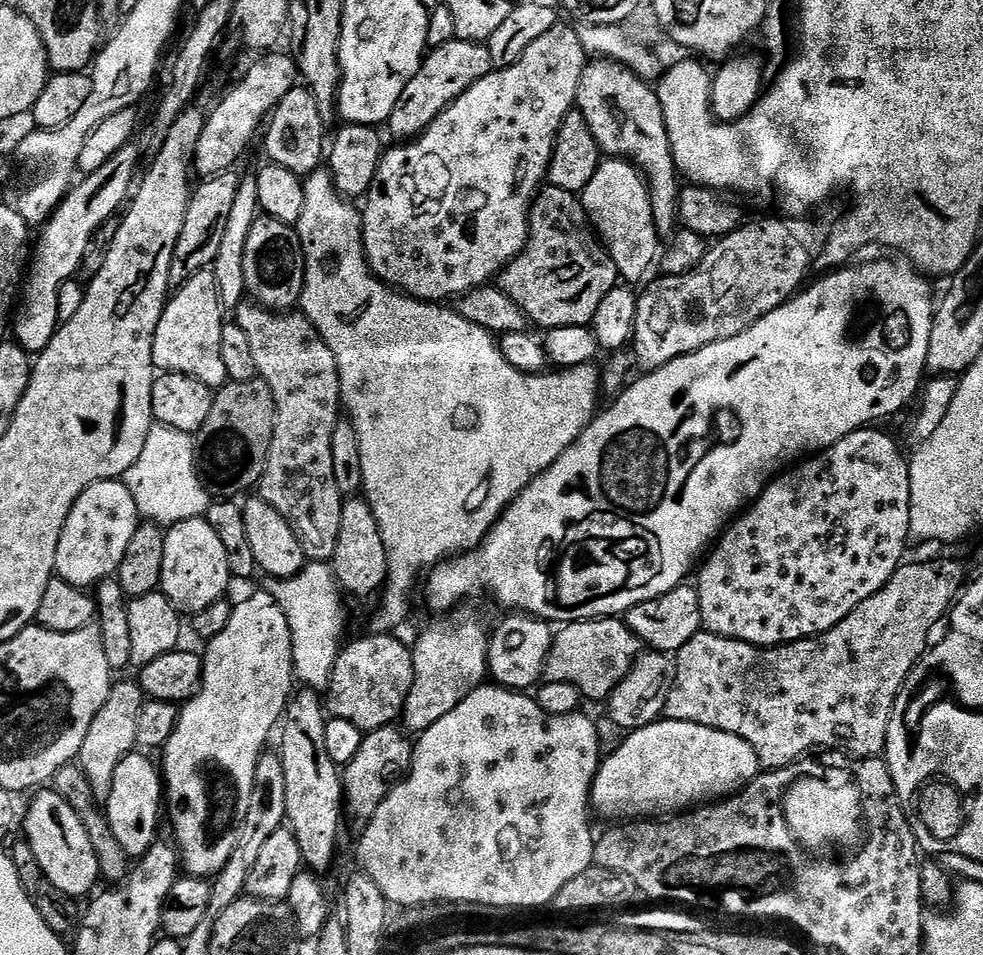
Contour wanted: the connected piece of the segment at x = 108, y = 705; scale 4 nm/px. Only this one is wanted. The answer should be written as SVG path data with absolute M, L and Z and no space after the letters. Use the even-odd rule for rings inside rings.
M128 680L121 684L120 681L113 683L102 710L98 710L94 722L90 722L90 731L86 733L86 742L82 742L78 763L94 789L108 789L118 762L137 747L138 710L144 705L145 699L139 683L132 681L131 684Z

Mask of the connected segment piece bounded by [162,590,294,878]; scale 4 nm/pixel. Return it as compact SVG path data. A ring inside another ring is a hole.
M266 590L246 597L240 605L237 603L230 614L230 622L226 622L226 630L207 641L205 648L208 649L202 652L200 688L180 708L178 722L162 749L162 796L166 801L167 823L168 820L172 823L171 839L183 871L189 876L212 878L230 860L234 839L232 831L238 820L242 793L252 786L256 764L266 748L264 743L272 727L274 732L281 723L288 707L294 692L294 673L292 635L286 614L282 614L278 602Z

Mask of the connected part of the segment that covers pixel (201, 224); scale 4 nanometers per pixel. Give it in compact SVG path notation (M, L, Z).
M232 170L219 172L217 176L201 179L195 185L188 201L182 234L178 234L178 242L174 246L170 262L169 289L180 288L194 273L211 269L218 258L218 249L222 247L222 234L226 234L230 209L234 206L234 198L240 189L241 177L235 176L236 174Z

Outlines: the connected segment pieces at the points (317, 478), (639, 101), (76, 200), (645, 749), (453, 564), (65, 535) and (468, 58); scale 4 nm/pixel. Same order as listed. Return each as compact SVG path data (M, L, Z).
M245 302L234 309L234 323L250 341L252 365L256 368L257 377L264 380L266 386L270 386L270 394L274 394L274 434L270 438L258 495L261 500L270 502L270 506L274 506L286 522L290 522L309 561L331 561L345 502L345 497L338 490L338 482L334 482L332 457L332 434L338 426L336 415L342 412L340 375L334 354L316 327L296 310L273 310L261 308L255 302Z
M592 58L585 63L582 70L575 107L586 118L590 134L594 134L596 145L605 157L631 161L643 173L652 198L656 229L661 237L671 237L678 228L677 196L680 195L682 184L678 179L670 138L666 134L666 122L655 87L614 60Z
M128 143L112 155L110 162L106 162L102 170L87 173L83 177L84 181L81 184L79 181L69 191L39 229L40 241L37 244L35 241L34 251L26 268L26 279L22 284L22 299L14 316L15 343L21 344L29 354L38 354L54 338L61 323L58 318L58 294L61 286L81 271L86 250L96 239L100 227L115 217L116 211L119 213L125 207L137 175L136 163L140 160L141 149L136 149L135 146L135 143Z
M661 718L655 724L648 724L644 728L638 728L627 733L628 736L612 753L605 755L600 761L600 768L596 771L596 777L592 779L592 794L590 797L590 808L593 813L596 812L600 816L620 816L625 821L632 822L637 818L660 818L665 814L680 814L685 810L691 809L693 806L703 805L705 802L716 802L721 798L727 798L745 788L746 785L752 783L757 776L760 775L762 769L760 759L754 750L754 746L750 746L750 742L746 742L742 738L738 738L729 732L723 732L717 728L710 726L702 726L694 722L686 722L685 720L669 720Z
M872 260L869 264L853 263L851 266L841 266L829 271L821 280L813 279L795 296L785 299L770 314L755 320L746 330L742 330L742 334L674 358L661 368L645 371L641 380L633 379L613 399L617 400L613 402L612 408L605 412L603 409L593 416L580 437L541 476L534 478L534 482L530 482L509 502L507 510L497 518L496 525L475 548L437 564L427 573L428 585L424 592L428 595L429 606L436 614L444 614L467 601L464 600L467 596L489 592L496 596L498 603L505 604L508 610L519 610L549 622L571 622L616 618L638 606L638 602L658 598L679 588L689 579L688 571L692 568L692 559L700 551L703 553L721 535L726 522L731 521L745 505L755 500L781 469L795 465L801 458L823 452L834 442L846 438L846 434L875 425L880 422L876 420L884 420L887 416L902 411L912 399L912 403L917 399L928 367L934 296L932 300L932 288L927 284L929 281L917 269L907 263L899 263L895 264L892 260Z
M123 479L96 480L72 504L62 526L56 551L55 575L75 588L91 589L101 580L115 577L126 546L138 526L136 503Z
M455 39L431 49L421 59L420 68L414 74L414 78L406 82L402 98L394 102L394 110L386 121L386 128L400 139L397 141L411 141L426 131L430 122L434 122L434 118L442 114L442 110L449 108L459 96L466 94L466 90L470 90L474 82L486 78L486 74L490 74L493 70L487 43Z

